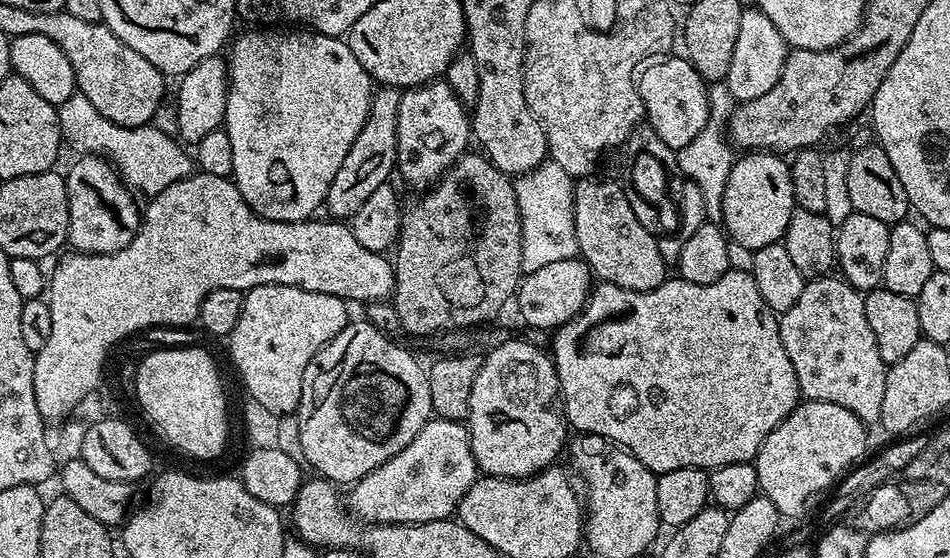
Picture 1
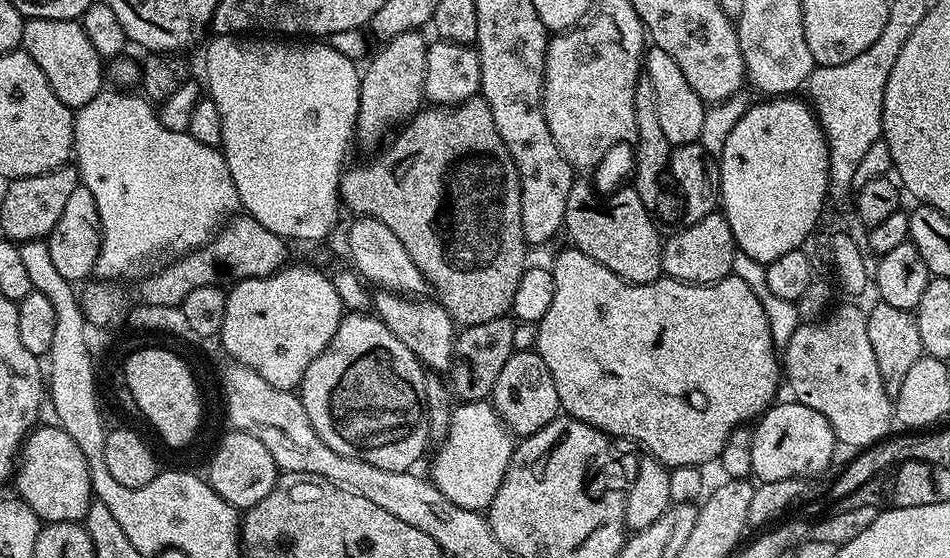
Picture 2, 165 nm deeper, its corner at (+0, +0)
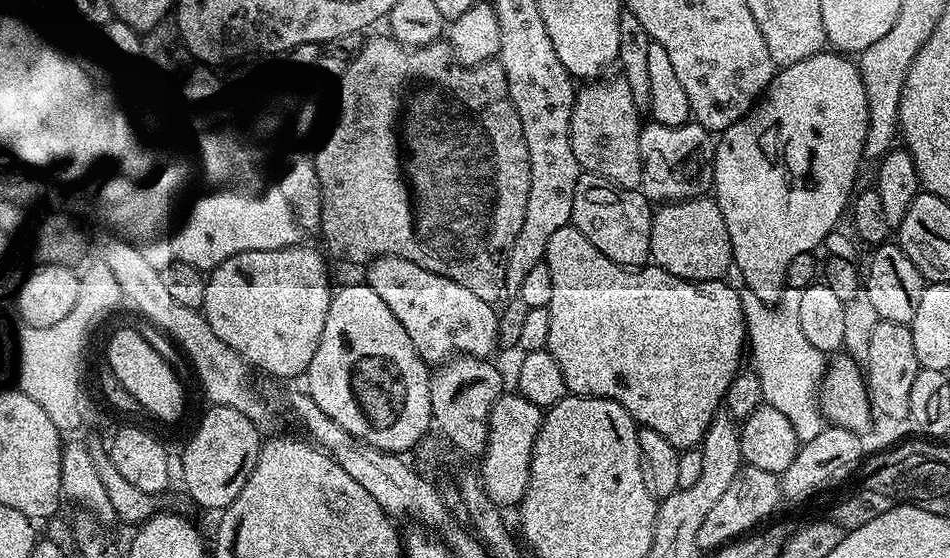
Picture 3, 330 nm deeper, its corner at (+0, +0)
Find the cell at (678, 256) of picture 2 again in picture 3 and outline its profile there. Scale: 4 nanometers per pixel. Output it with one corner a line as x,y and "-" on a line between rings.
699,196
693,200
677,200
675,204
661,204
652,213
650,230
650,260
653,265
683,280
724,280
729,268
733,267
730,234
722,218
722,210
715,199

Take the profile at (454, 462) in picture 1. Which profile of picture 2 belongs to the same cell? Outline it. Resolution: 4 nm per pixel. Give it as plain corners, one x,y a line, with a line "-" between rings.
487,399
457,403
452,410
448,439
435,449
430,479
442,494
446,494
446,498
450,498
450,502
454,502
454,506
483,513
494,494
498,494
498,486
502,486
513,447
513,433
505,428

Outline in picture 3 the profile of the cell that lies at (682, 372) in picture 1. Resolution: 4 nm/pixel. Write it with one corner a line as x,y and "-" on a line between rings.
574,227
554,230
550,234
550,242
546,242
546,254
543,263
548,265
550,278
554,282
554,291
546,309
548,315
548,344
546,351
552,355
554,362
562,370
564,387
573,396
601,396
607,400
626,406
626,410
636,420
637,425
658,430
666,442
678,449
694,448
703,440
710,422
721,411
722,401
728,388
734,382
737,372
741,371
740,359
746,356
746,329
744,326
744,311
740,301
740,293
731,288
724,280
683,280
666,270
655,266
641,266
635,270
616,264
598,246
590,246
586,234

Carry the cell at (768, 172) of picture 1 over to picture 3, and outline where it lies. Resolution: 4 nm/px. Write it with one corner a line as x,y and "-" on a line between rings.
821,50
802,62
783,65
773,76
772,81
768,84
768,89
764,91
763,97
752,105
751,112
738,122
734,122
734,126
730,126
724,132
719,133
716,140
716,165
712,179
714,199
722,210
722,218
726,222
726,230
730,234
732,262
735,271
740,271
740,276
744,279
742,281
743,287
754,290
754,294
758,294
758,298
762,298
762,302
775,305
787,285
787,270
790,267
790,262
797,258
798,254
815,253
823,245
826,236
838,228
839,220
843,216
845,219
854,195
854,189
857,187
855,184
856,175
860,172
860,160
865,159
864,147
866,146
868,128
869,100
857,61
835,50

